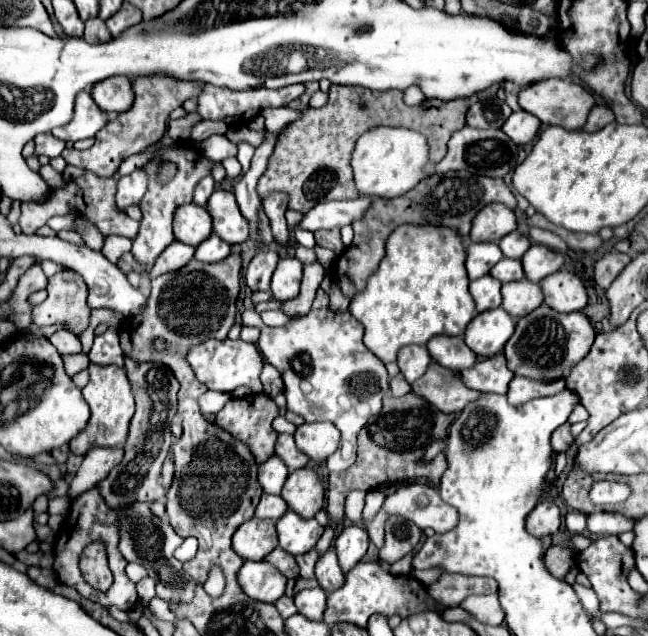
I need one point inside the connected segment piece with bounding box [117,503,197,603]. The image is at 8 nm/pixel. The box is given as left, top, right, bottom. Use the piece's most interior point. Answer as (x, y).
(144, 540)

